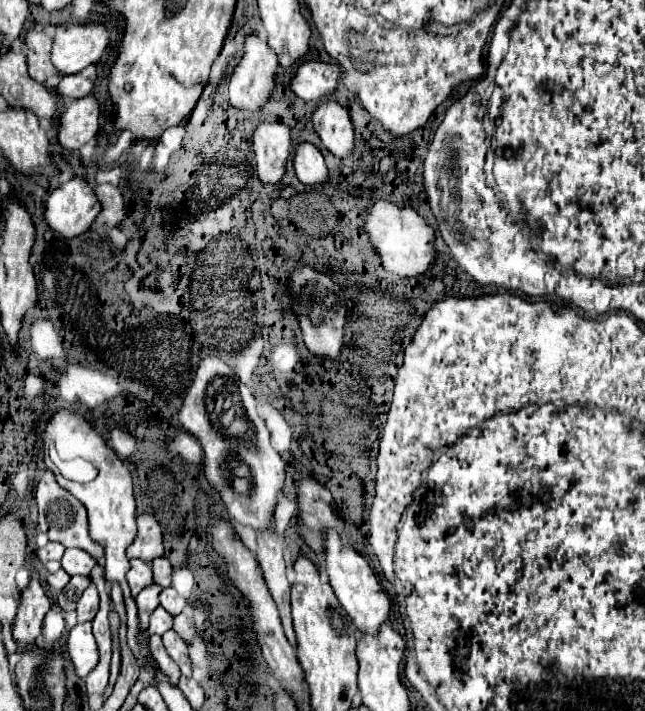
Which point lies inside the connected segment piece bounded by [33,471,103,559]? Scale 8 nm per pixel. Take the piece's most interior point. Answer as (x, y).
(62, 518)

